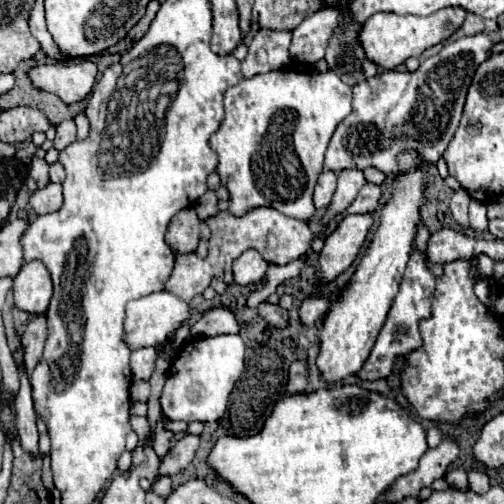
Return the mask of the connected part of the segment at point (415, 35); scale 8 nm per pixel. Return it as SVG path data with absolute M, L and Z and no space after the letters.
M442 8L432 16L412 16L412 14L402 16L402 14L380 12L364 22L358 40L368 60L372 60L376 66L382 66L384 70L394 70L396 66L404 64L408 58L418 58L426 48L448 40L462 26L464 16L466 10L462 8Z

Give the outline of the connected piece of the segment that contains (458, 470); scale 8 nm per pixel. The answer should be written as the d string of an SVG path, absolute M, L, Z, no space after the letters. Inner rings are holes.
M452 466L448 472L446 472L446 482L450 484L450 488L456 488L456 490L468 490L468 474L462 466Z

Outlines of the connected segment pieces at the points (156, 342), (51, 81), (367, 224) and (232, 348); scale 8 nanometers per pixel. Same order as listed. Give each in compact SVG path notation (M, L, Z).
M168 290L154 292L150 296L132 300L126 306L126 322L124 322L124 326L126 326L126 344L132 350L134 348L144 348L144 346L160 348L168 340L168 336L176 328L180 328L186 318L190 318L190 314L192 314L190 302L180 300L180 296L176 296L176 294L168 292Z
M60 60L56 64L34 64L28 78L34 88L60 96L66 104L84 100L96 82L96 64L84 60Z
M354 214L342 218L318 254L318 274L324 282L332 282L336 276L350 268L366 242L372 222L372 214Z
M214 336L214 338L198 338L188 342L180 354L174 358L170 376L164 384L160 404L162 412L170 420L182 422L216 422L224 416L230 392L234 390L238 378L244 374L244 340L234 336Z

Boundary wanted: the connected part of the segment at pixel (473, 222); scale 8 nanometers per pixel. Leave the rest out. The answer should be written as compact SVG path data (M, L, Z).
M478 200L470 202L470 226L472 230L486 230L488 218L486 218L486 206L480 204Z

